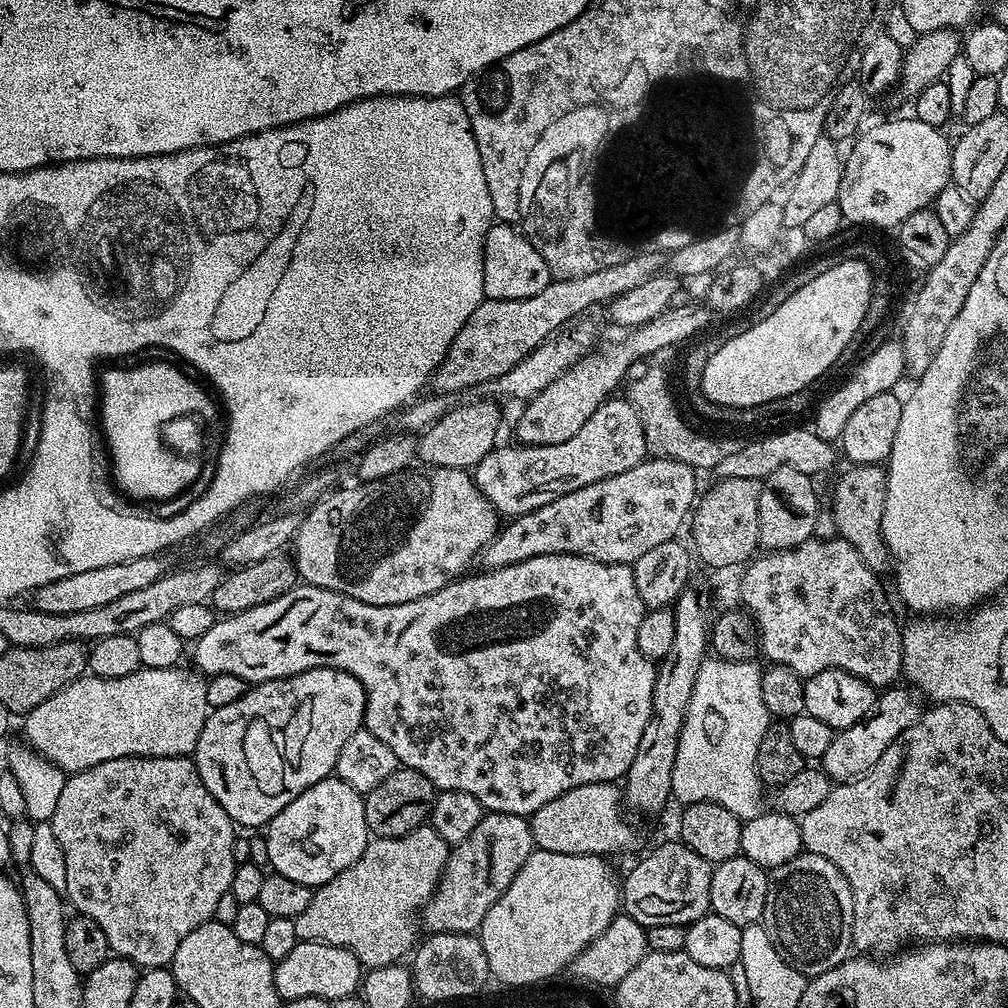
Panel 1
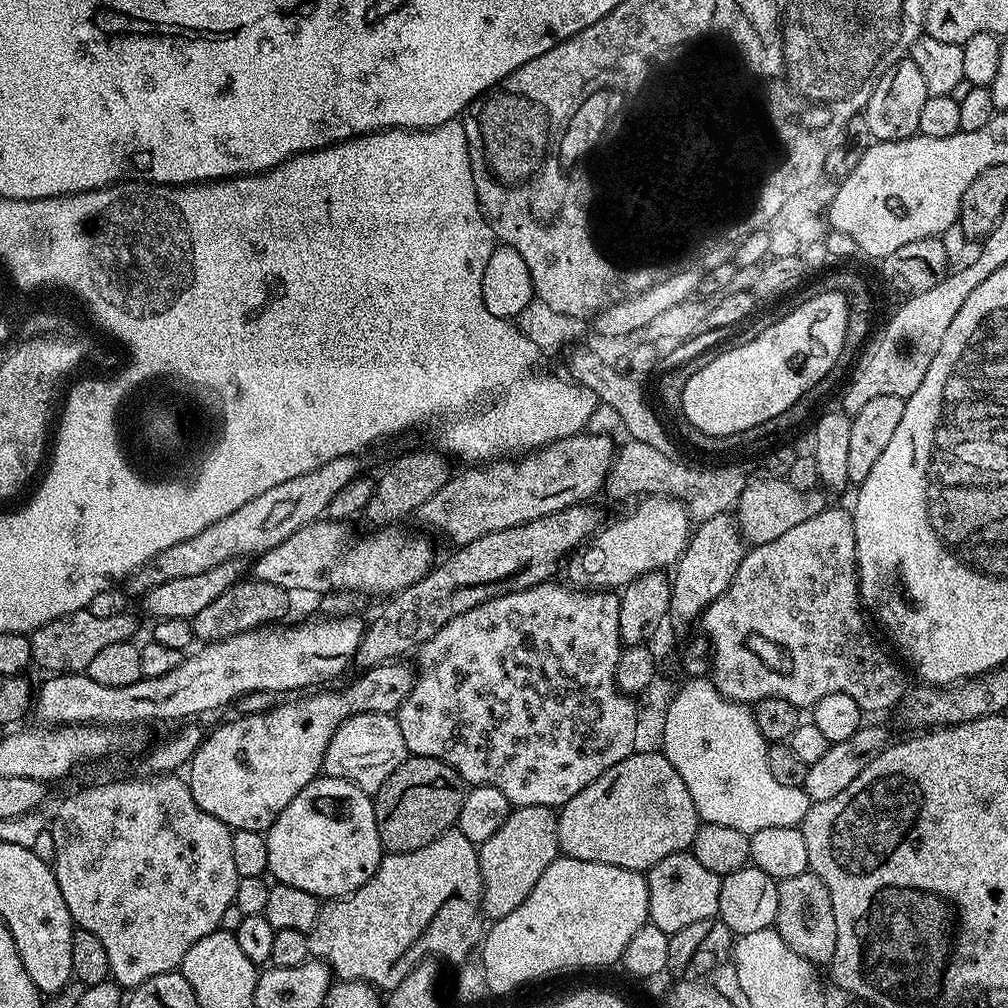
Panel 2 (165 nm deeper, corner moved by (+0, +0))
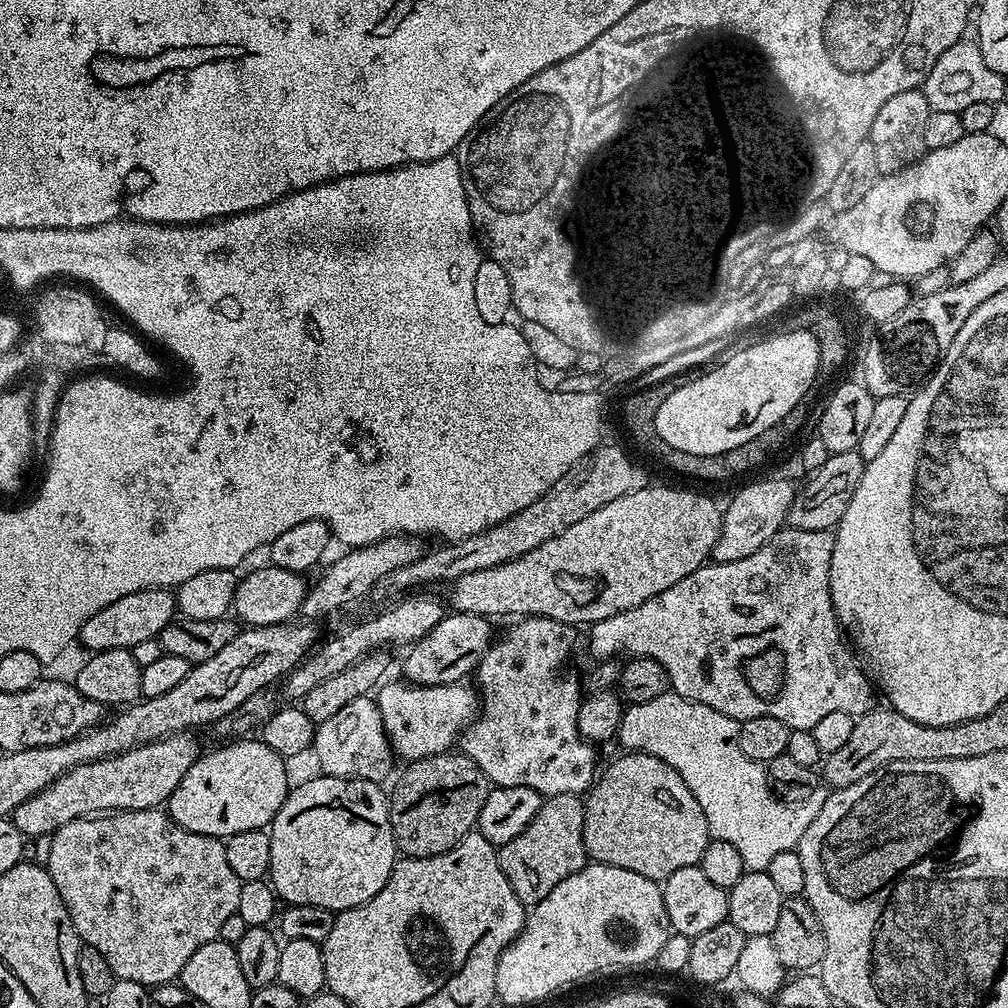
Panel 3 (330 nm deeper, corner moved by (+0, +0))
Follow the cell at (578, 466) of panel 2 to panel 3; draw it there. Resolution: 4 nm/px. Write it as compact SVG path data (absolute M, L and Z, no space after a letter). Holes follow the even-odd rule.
M393 534L384 536L378 542L367 544L361 548L345 551L345 556L340 556L320 577L311 581L309 590L304 595L300 612L305 617L324 616L327 612L334 612L346 604L352 604L360 599L370 588L374 587L376 580L388 578L392 572L410 566L426 551L425 541L418 536L407 534Z

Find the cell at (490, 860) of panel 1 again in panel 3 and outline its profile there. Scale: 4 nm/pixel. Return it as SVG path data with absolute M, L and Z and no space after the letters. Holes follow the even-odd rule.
M563 792L545 799L538 814L530 818L530 826L518 838L499 845L502 874L506 874L510 886L514 886L514 894L518 894L524 905L542 902L562 878L570 878L570 874L584 868L589 855L582 838L583 829L584 800L577 793Z

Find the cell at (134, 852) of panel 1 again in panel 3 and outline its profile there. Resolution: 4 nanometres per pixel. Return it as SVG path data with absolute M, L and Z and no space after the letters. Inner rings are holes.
M160 808L83 816L74 822L66 822L66 826L52 833L48 841L46 859L48 859L46 861L48 873L70 914L70 922L74 922L74 930L84 944L94 946L98 954L106 957L106 963L110 966L110 970L114 970L117 980L129 980L145 986L173 983L186 966L186 962L190 962L190 954L194 954L198 946L206 946L206 942L217 939L222 930L222 922L226 922L226 918L230 918L230 914L234 914L238 906L242 881L230 868L225 841L219 836L194 834L178 826L178 822L174 822L167 811Z

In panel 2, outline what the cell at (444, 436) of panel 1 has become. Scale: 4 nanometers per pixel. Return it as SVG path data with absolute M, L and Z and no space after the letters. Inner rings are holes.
M443 451L436 452L408 452L400 456L380 477L375 477L376 489L370 502L364 507L363 519L368 519L372 526L390 526L400 522L403 516L411 517L420 509L422 502L430 498L442 486L446 486L450 475L449 457Z

